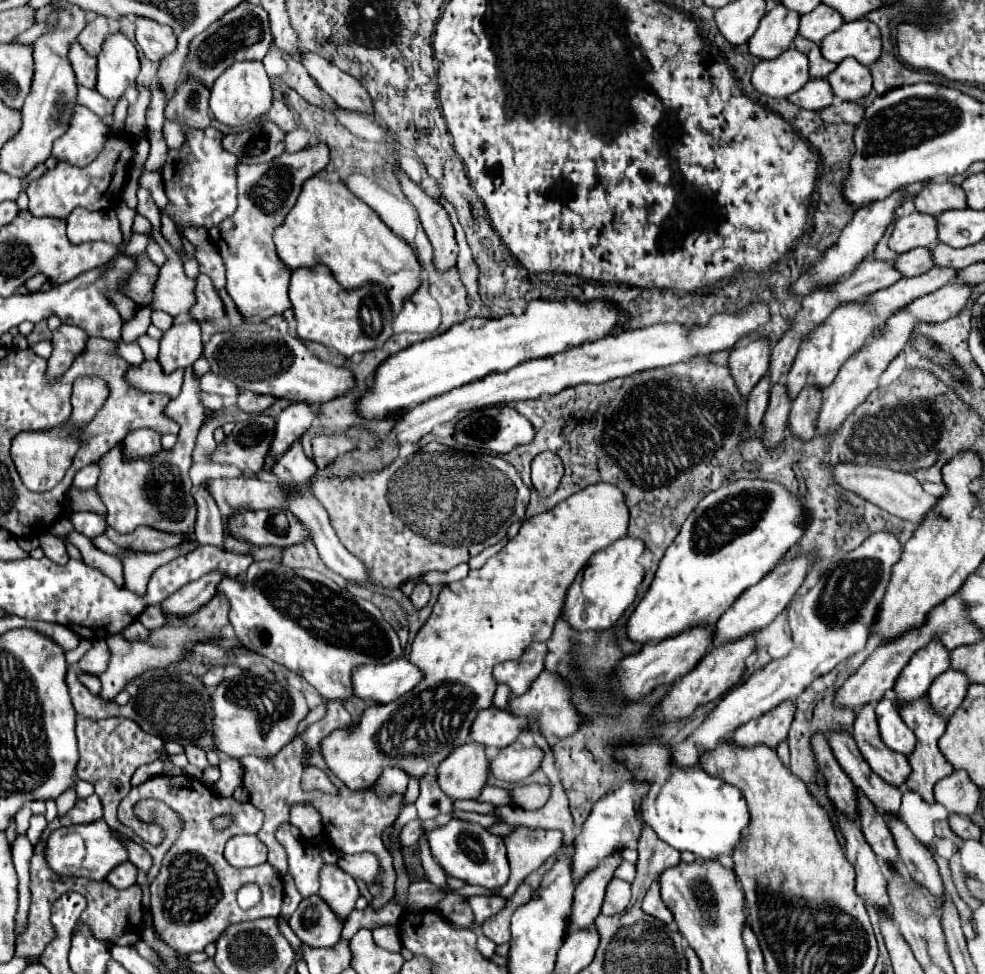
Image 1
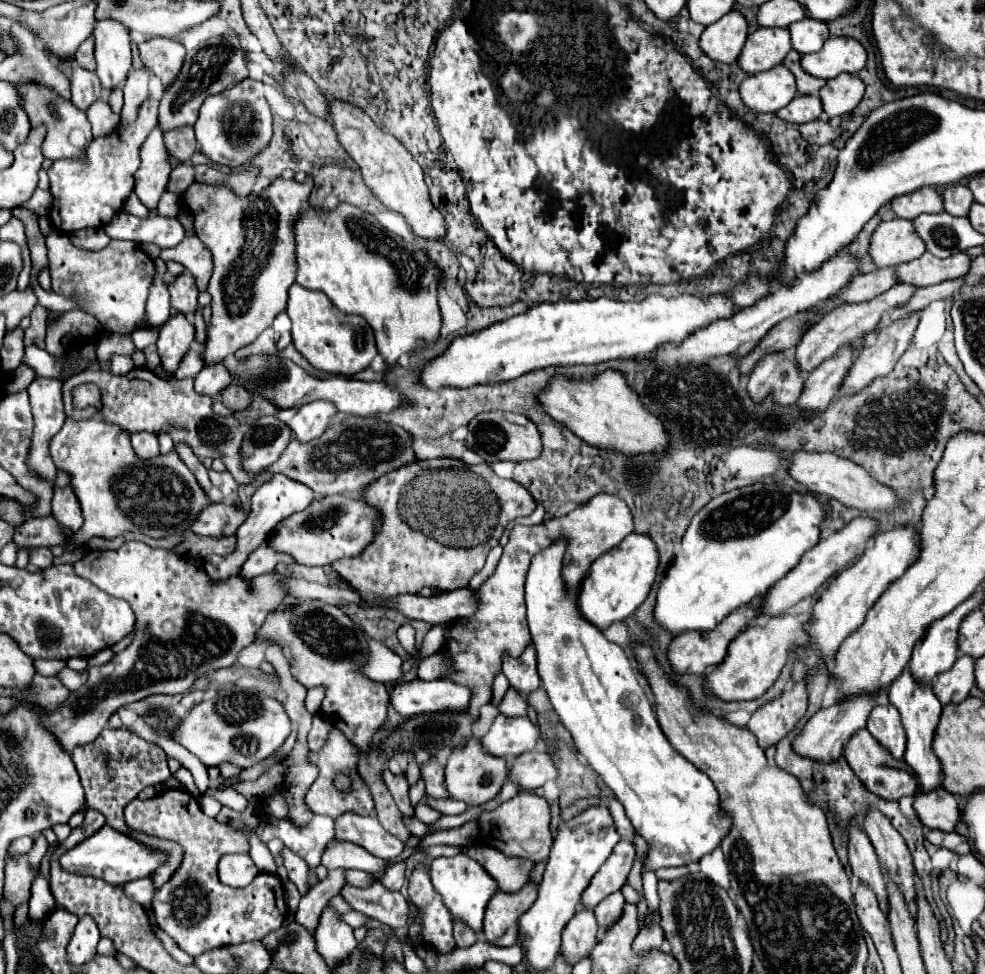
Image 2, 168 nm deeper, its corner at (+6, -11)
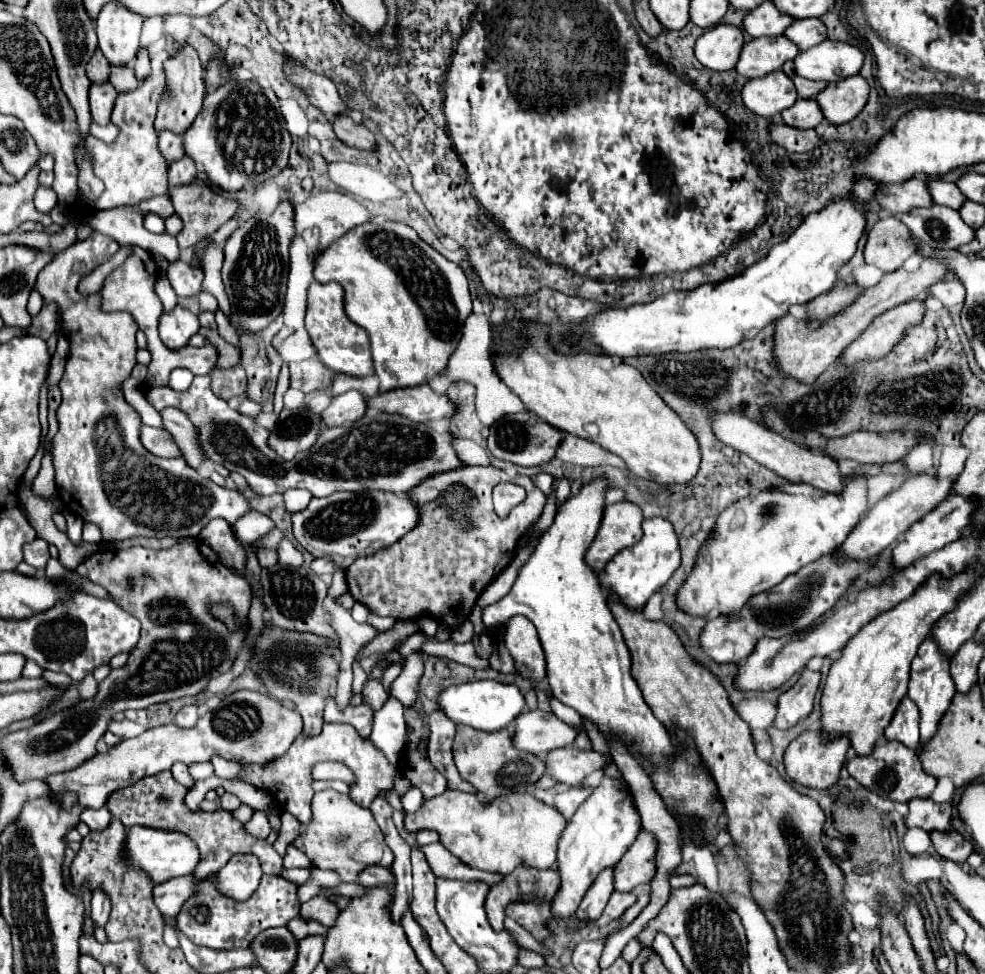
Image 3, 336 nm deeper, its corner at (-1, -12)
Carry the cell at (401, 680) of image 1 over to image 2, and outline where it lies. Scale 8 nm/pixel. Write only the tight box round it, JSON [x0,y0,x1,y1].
[390,681,470,715]

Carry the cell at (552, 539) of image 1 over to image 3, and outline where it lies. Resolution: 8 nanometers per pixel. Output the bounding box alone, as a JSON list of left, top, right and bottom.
[585,502,643,572]

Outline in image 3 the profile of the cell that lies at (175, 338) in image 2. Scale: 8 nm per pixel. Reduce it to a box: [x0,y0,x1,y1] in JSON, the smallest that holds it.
[159,304,199,350]

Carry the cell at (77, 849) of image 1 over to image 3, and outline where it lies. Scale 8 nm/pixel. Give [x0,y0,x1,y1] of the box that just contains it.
[125,826,199,884]

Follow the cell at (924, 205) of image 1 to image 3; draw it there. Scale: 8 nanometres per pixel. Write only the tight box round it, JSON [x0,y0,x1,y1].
[875,176,933,214]

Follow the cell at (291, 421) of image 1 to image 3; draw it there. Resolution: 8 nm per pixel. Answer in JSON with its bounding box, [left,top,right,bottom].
[321,390,367,426]

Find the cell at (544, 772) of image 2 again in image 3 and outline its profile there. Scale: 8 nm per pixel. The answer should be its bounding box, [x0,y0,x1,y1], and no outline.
[547,746,611,786]

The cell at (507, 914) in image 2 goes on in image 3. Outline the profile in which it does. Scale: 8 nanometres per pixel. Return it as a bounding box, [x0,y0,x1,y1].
[485,866,561,932]

